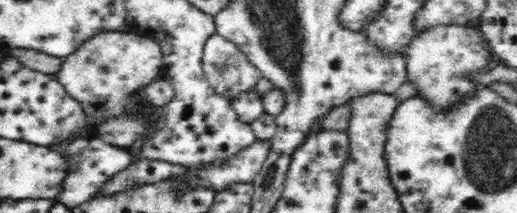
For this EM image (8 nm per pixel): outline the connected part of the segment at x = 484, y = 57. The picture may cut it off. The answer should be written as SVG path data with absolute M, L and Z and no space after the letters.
M437 22L418 31L403 52L403 82L415 89L413 101L424 103L437 116L443 116L458 113L481 90L489 89L492 83L479 78L496 64L496 57L485 35L481 34L477 27L459 22Z

